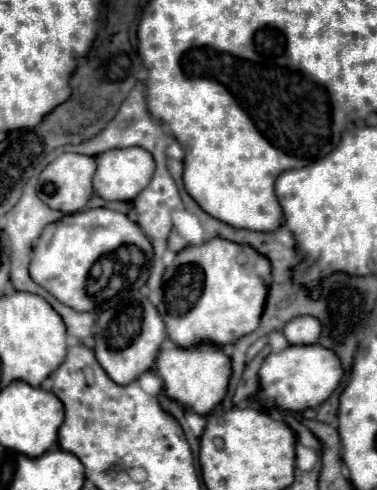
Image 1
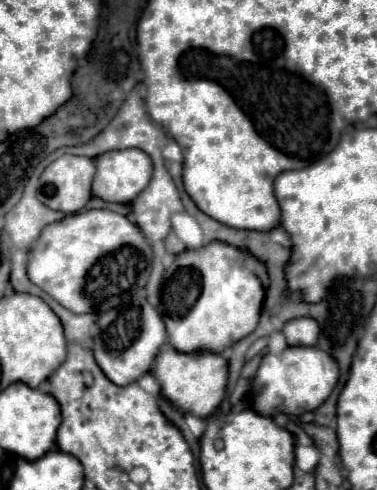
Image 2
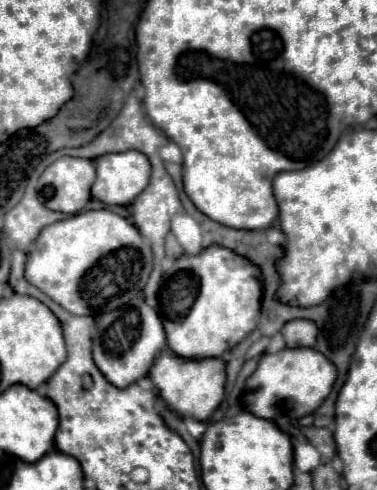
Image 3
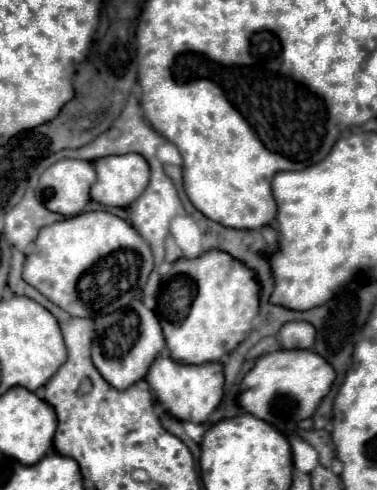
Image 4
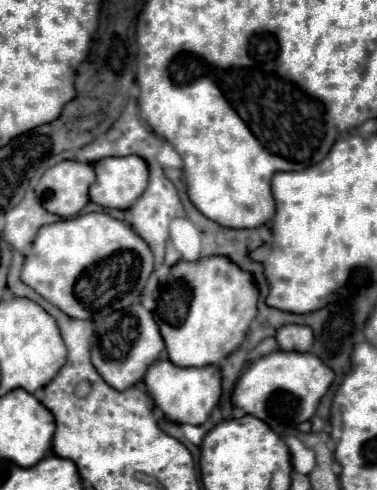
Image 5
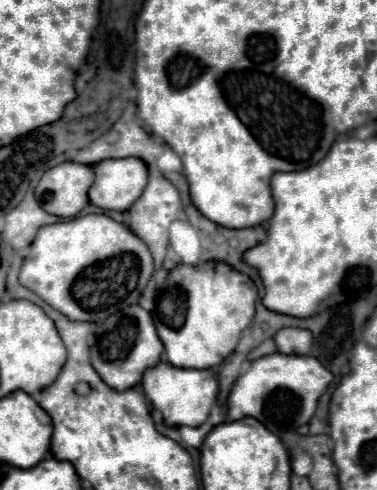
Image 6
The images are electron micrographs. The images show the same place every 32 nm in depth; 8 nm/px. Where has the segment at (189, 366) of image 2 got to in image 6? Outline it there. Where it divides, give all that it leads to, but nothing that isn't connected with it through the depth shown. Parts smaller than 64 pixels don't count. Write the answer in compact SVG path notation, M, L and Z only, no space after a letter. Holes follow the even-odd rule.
M168 362L156 364L156 368L148 368L142 378L142 392L150 400L152 408L162 412L164 424L178 428L178 426L200 426L206 422L210 414L210 406L216 400L218 394L218 382L216 376L206 376L212 374L210 370L184 370L184 368L174 368Z

